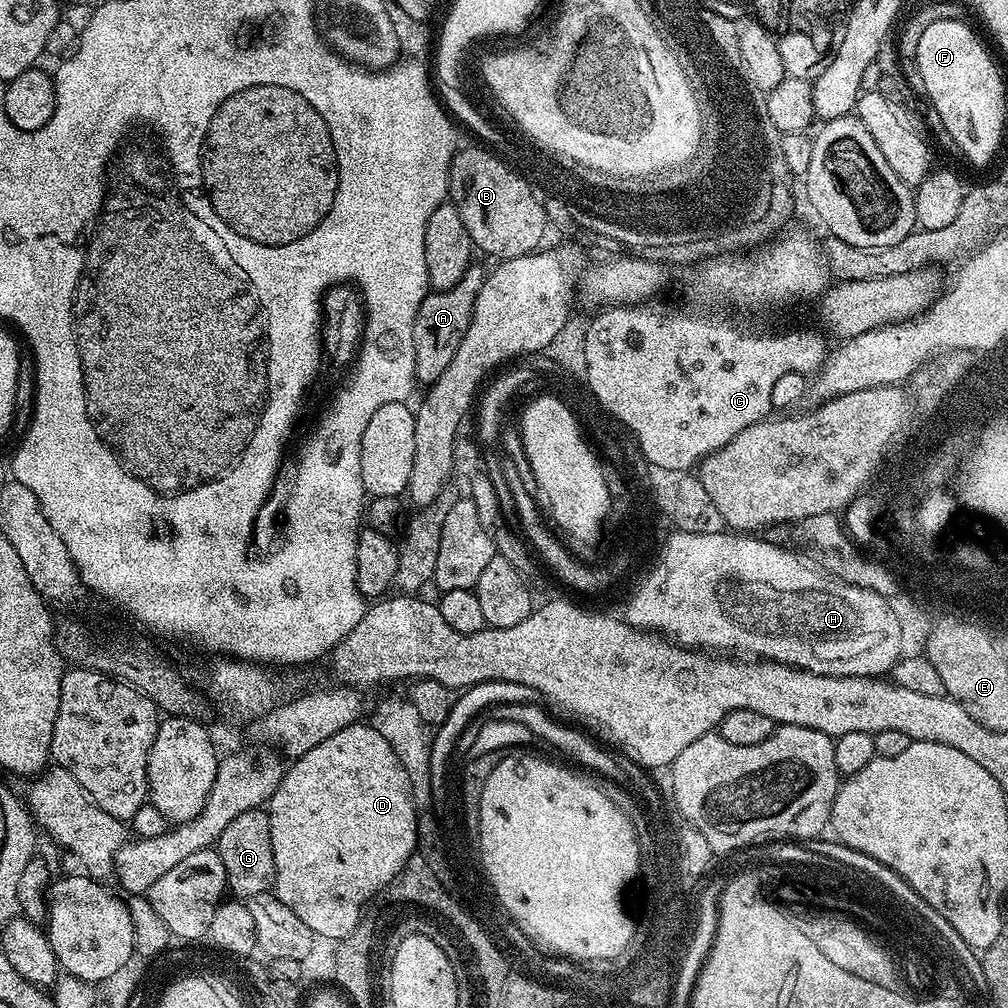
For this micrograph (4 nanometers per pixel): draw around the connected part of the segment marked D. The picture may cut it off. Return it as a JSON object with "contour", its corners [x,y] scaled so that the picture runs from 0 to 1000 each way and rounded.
{"contour":[[[354,716],[335,724],[335,728],[327,728],[323,736],[315,736],[304,748],[293,751],[285,759],[280,776],[276,776],[276,784],[266,793],[264,805],[268,812],[268,835],[272,839],[272,863],[274,876],[272,886],[276,892],[288,901],[308,921],[311,927],[323,927],[323,931],[338,933],[341,925],[349,921],[349,905],[353,905],[353,897],[373,881],[373,877],[381,877],[393,861],[397,861],[397,853],[405,848],[405,841],[409,841],[409,825],[415,821],[415,807],[409,798],[409,786],[405,779],[404,766],[396,755],[395,748],[387,740],[387,736],[376,727],[368,717]]]}

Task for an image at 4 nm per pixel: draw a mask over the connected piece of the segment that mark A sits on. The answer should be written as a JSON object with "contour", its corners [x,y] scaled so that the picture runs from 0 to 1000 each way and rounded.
{"contour":[[[466,264],[454,280],[454,284],[446,284],[441,290],[426,289],[419,304],[415,304],[411,315],[411,371],[418,382],[427,383],[450,356],[450,347],[454,347],[454,339],[462,331],[466,323],[466,315],[470,308],[470,300],[474,296],[474,288],[478,288],[481,267]]]}

